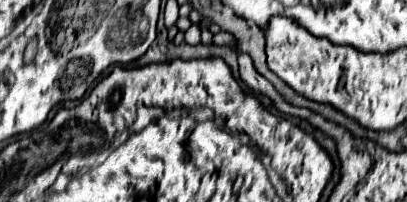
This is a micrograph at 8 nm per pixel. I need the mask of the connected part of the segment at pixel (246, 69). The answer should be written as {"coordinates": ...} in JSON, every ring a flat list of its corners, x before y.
{"coordinates":[[240,53,240,55,238,55,238,61,240,61,240,79,242,79,252,91,260,91,260,87,256,87,254,83,256,83,256,79,264,79,264,77,256,71,256,67,254,67,250,55]]}

